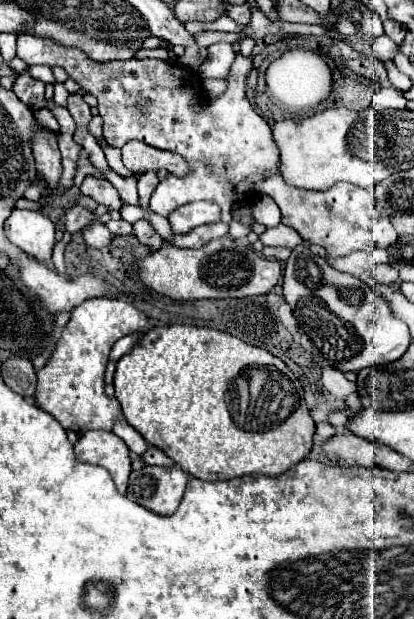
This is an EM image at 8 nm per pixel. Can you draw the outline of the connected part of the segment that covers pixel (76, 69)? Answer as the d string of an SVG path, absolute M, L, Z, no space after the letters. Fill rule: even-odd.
M29 34L18 35L16 46L17 57L26 60L29 66L44 64L50 67L62 67L68 72L68 76L80 86L80 90L92 94L98 100L98 110L100 110L100 116L104 120L104 126L102 126L104 138L110 146L122 148L122 144L126 144L130 140L140 140L140 142L146 142L154 148L176 152L188 162L188 174L184 174L184 176L168 174L166 180L162 180L156 186L156 190L150 198L150 210L154 210L156 214L162 214L164 218L168 218L176 208L180 208L188 202L210 200L222 208L222 222L230 224L232 206L240 206L246 202L250 204L256 196L266 194L282 210L282 224L284 226L294 228L302 236L302 240L306 240L310 244L324 246L328 256L332 256L332 258L348 256L350 252L356 252L356 250L370 252L374 248L390 248L398 240L398 234L396 234L392 222L374 208L374 198L372 198L370 190L358 188L358 186L348 184L348 182L340 182L340 184L334 184L326 192L310 192L310 190L300 190L300 188L288 186L280 172L266 176L268 170L276 170L280 158L278 158L278 148L274 146L272 130L270 130L268 122L254 112L254 108L250 106L250 102L244 94L246 92L246 78L248 78L250 66L252 66L248 56L242 56L242 54L236 56L236 60L230 68L230 74L226 78L226 82L228 82L226 92L216 96L216 98L210 98L208 94L202 96L198 74L180 66L180 64L174 64L174 62L166 62L166 60L158 60L158 58L144 58L144 60L132 58L132 60L122 60L120 70L112 70L110 62L106 62L106 64L94 62L86 54L82 54L82 50L78 50L78 48L64 48L52 40Z

